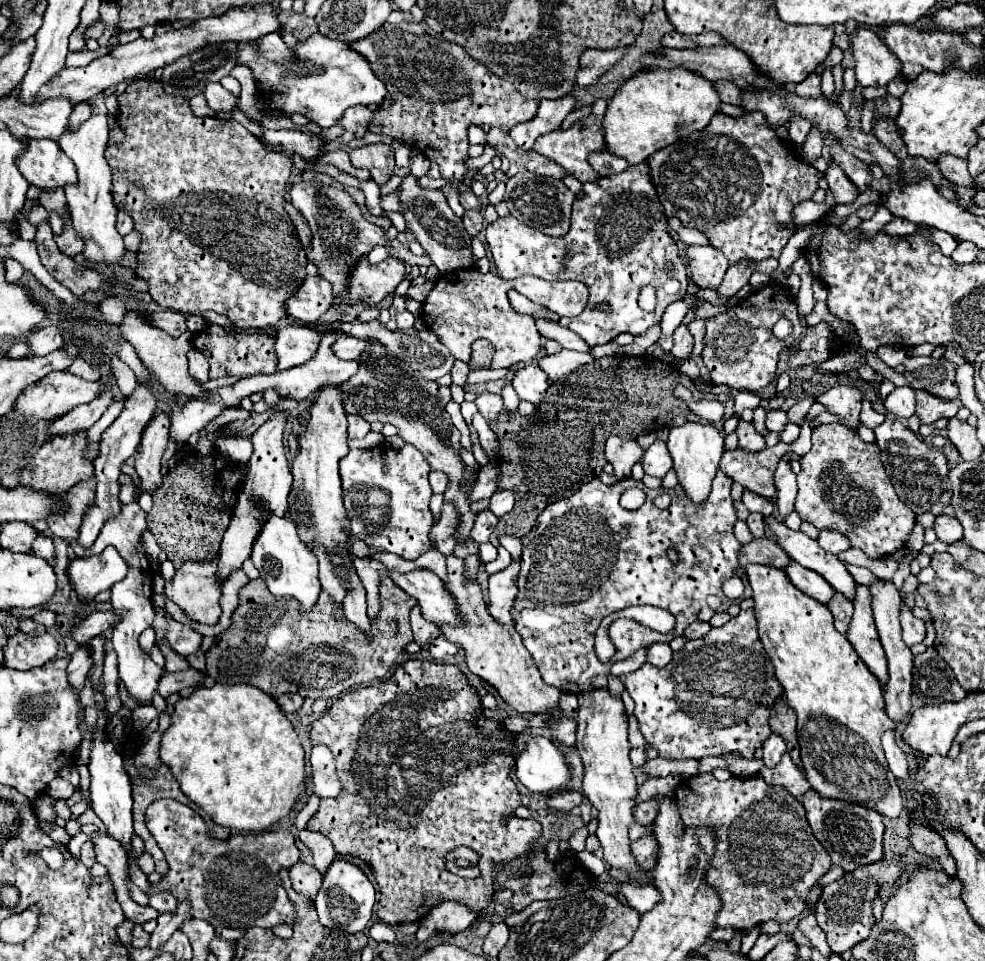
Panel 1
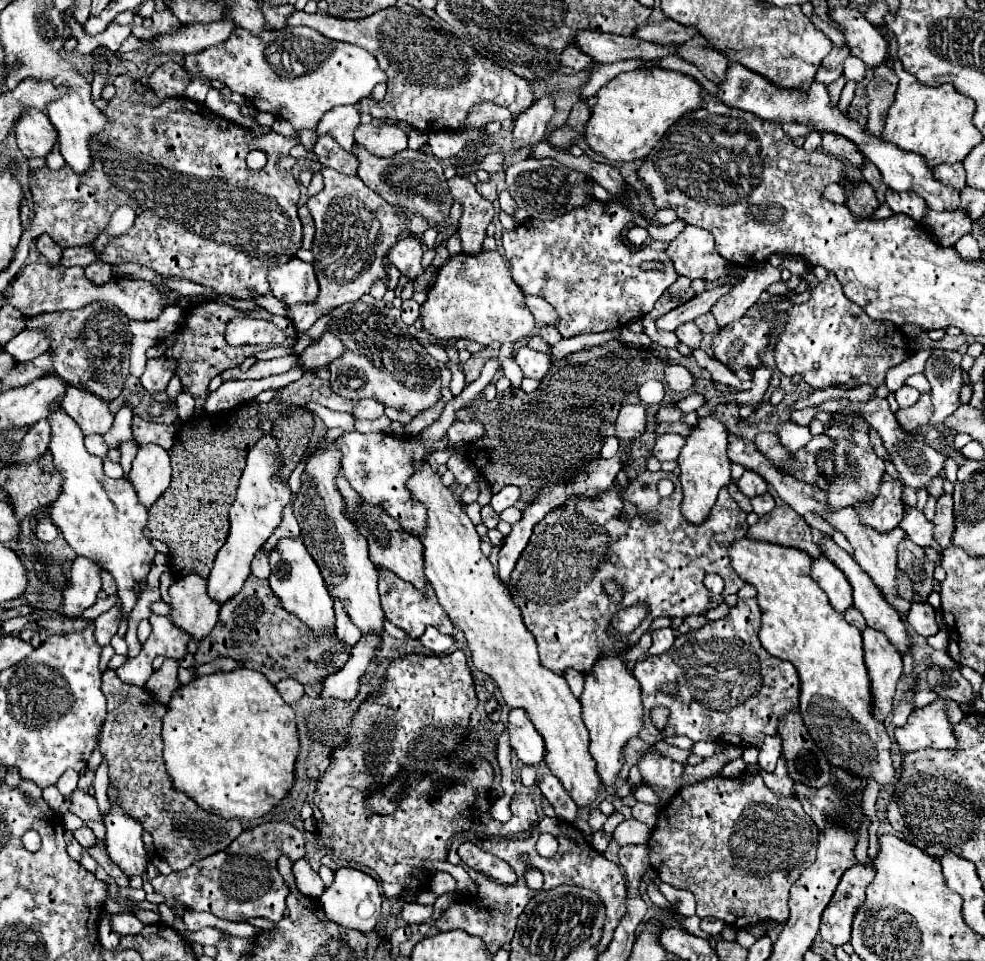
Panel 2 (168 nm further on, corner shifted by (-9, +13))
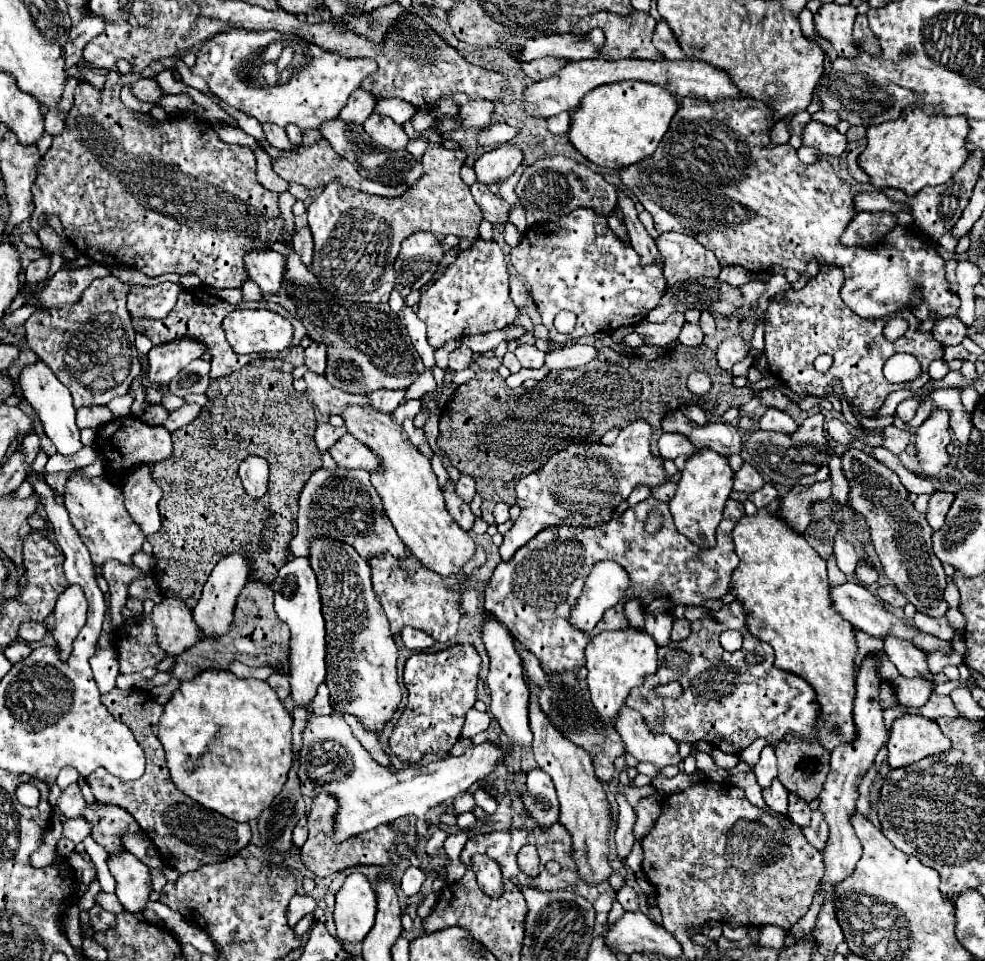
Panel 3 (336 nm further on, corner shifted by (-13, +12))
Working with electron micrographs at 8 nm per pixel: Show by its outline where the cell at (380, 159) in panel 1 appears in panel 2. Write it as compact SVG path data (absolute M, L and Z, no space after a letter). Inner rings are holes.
M359 124L355 130L355 142L375 156L389 158L407 148L407 134L399 126Z

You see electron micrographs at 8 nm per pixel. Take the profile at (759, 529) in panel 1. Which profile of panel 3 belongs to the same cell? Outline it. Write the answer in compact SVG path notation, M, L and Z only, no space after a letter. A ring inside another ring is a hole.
M765 483L759 491L755 491L755 493L749 495L749 501L753 501L757 509L763 509L763 507L767 507L775 497L777 497L777 489L775 489L771 483Z

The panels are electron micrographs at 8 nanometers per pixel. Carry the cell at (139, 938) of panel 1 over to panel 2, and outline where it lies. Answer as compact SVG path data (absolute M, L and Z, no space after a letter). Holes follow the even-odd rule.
M131 912L111 916L111 924L113 924L113 930L119 934L139 934L145 928L145 924Z

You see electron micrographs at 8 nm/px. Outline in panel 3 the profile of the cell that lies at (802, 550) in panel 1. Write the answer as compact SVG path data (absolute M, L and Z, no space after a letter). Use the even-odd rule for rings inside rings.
M887 637L883 651L903 677L925 677L929 681L935 681L935 675L931 675L927 667L927 657L919 653L919 649L915 649L909 641L897 641L893 637Z

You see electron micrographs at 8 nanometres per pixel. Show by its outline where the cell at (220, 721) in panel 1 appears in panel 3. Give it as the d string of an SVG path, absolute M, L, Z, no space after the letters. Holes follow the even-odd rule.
M209 669L209 671L203 671L199 673L195 679L187 681L187 683L181 683L179 689L171 695L169 703L165 705L163 709L163 715L159 719L159 741L165 749L165 759L167 759L167 767L169 767L169 773L171 773L171 781L175 783L175 787L179 787L185 795L189 795L191 799L195 799L199 805L207 807L207 809L213 809L233 821L239 821L239 823L247 823L251 819L257 819L259 813L263 813L263 809L267 809L271 805L271 801L279 795L279 791L283 789L285 781L287 781L287 773L291 769L291 725L293 725L293 719L291 719L291 713L283 707L283 703L275 697L275 691L265 683L265 681L259 681L259 679L239 679L235 677L231 671L215 671L215 669Z

